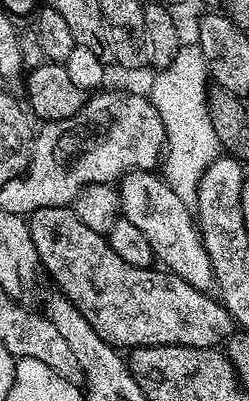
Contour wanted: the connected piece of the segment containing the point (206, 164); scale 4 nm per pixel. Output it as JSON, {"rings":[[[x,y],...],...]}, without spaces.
{"rings":[[[183,45],[179,53],[175,53],[175,61],[160,68],[154,75],[157,76],[153,79],[153,88],[147,91],[147,95],[153,100],[159,117],[163,117],[163,178],[182,201],[193,205],[197,201],[201,178],[219,158],[219,144],[208,107],[211,80],[207,61],[200,47]]]}

